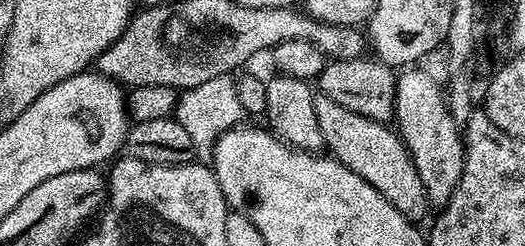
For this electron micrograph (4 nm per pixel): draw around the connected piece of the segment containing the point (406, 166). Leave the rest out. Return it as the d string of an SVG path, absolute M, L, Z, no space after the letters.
M314 95L313 104L324 147L333 159L351 169L355 176L371 182L371 186L375 186L375 190L379 190L379 194L383 194L383 198L387 198L387 202L391 202L399 214L414 222L421 222L431 205L423 190L419 170L401 136L389 124L363 118L363 114L355 114L355 110L347 110L347 106L339 106L339 102L331 102L331 98L326 96Z

